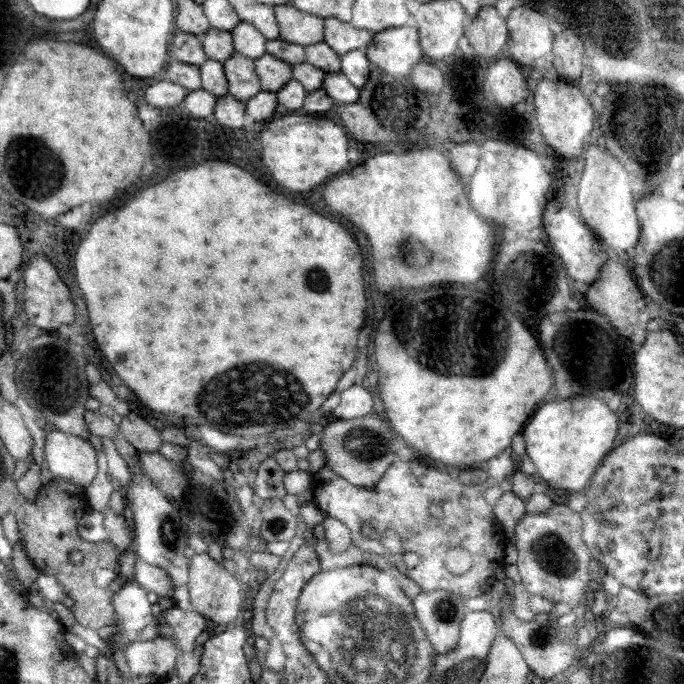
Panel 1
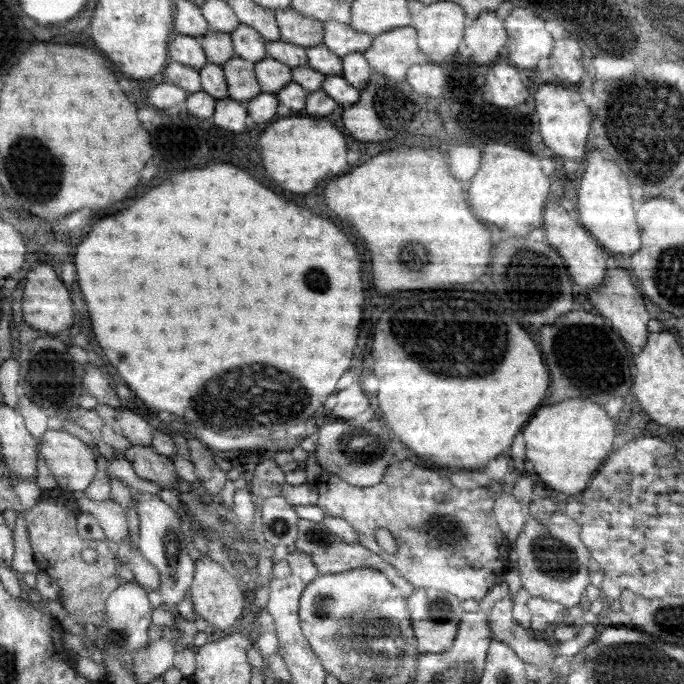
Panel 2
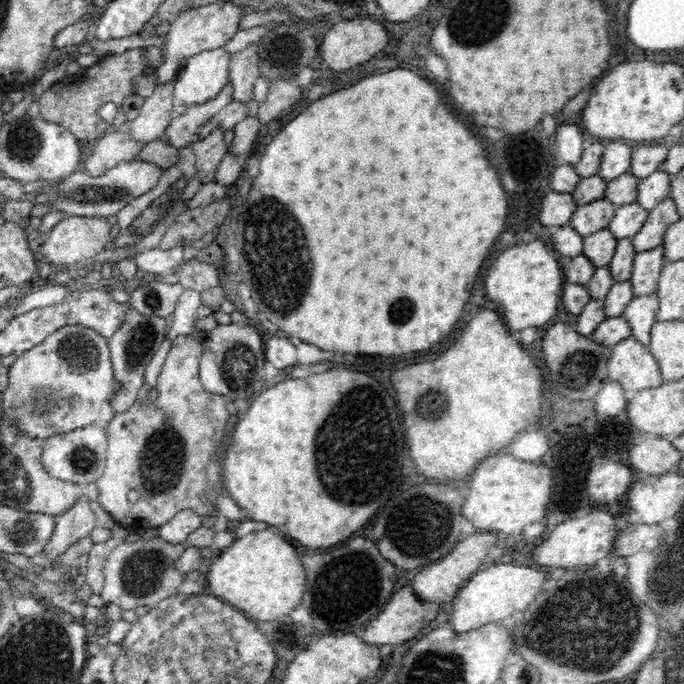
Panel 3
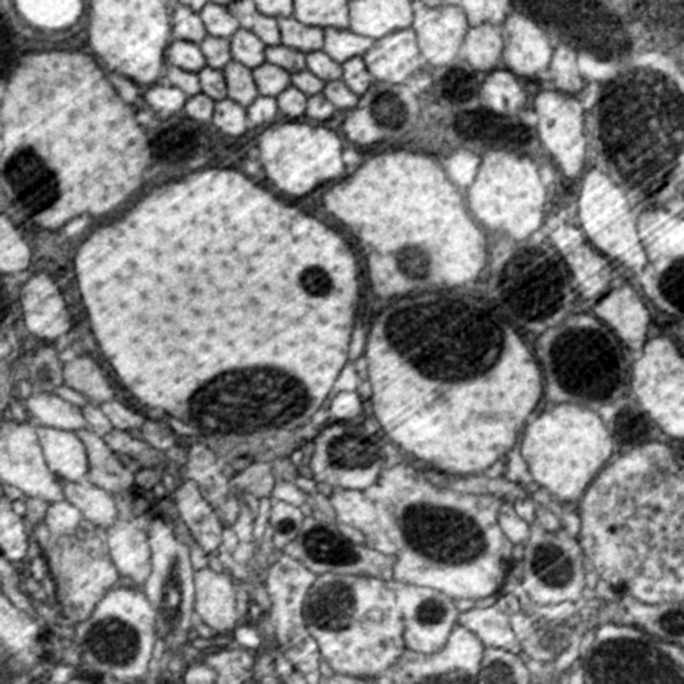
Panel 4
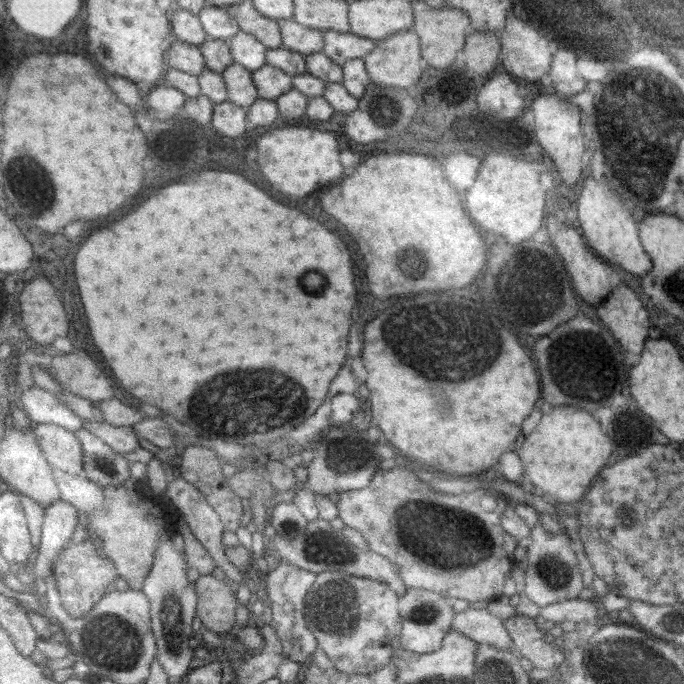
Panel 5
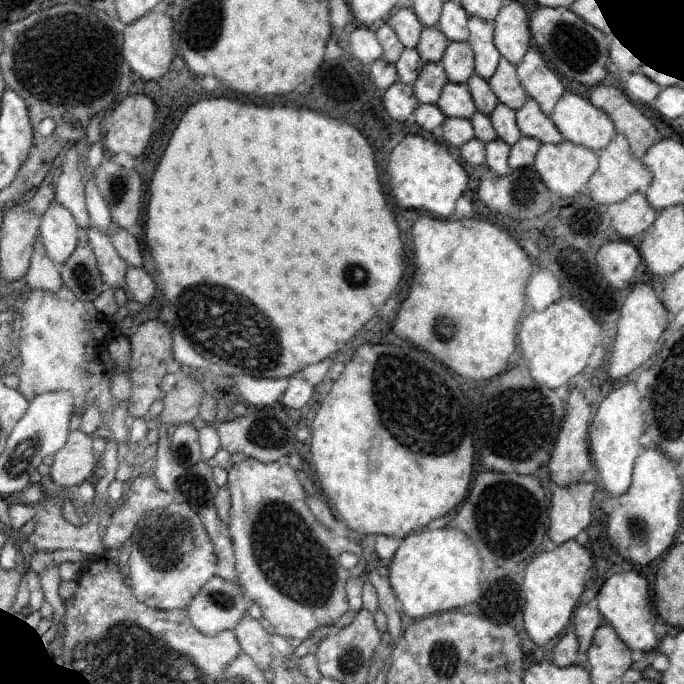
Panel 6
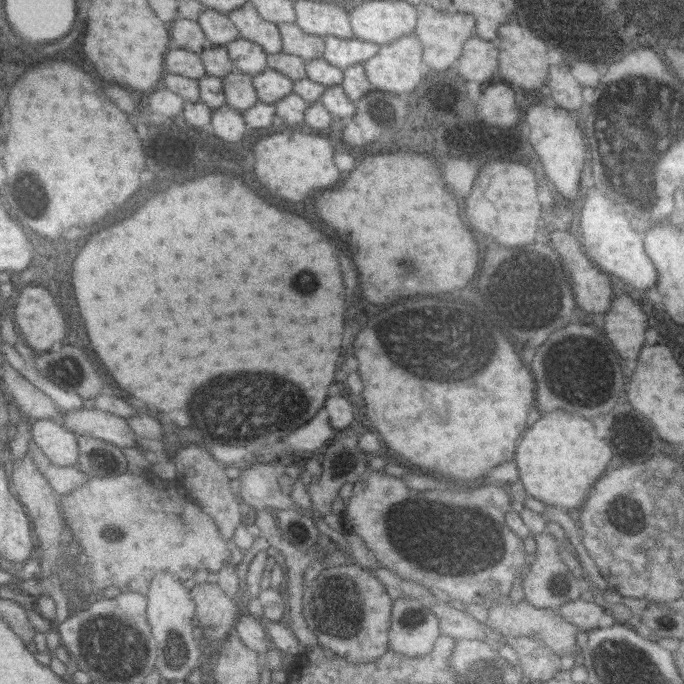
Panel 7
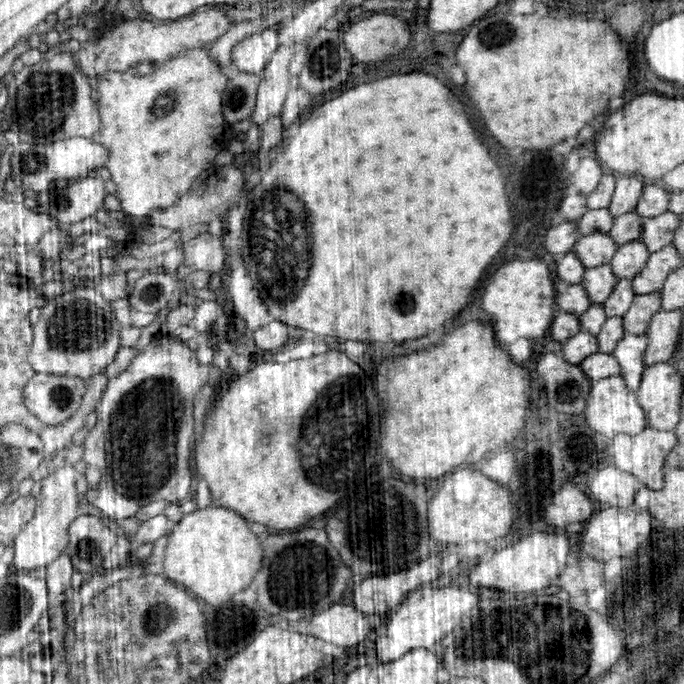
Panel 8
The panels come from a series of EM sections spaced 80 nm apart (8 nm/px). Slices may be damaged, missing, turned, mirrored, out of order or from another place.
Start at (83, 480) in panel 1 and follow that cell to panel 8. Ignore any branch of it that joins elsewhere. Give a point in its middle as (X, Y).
(252, 54)

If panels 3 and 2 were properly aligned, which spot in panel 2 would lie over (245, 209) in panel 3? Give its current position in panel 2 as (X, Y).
(201, 426)

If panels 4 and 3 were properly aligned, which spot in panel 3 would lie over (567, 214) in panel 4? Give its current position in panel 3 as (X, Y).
(490, 554)

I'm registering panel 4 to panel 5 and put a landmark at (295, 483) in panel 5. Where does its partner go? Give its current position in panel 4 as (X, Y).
(295, 483)

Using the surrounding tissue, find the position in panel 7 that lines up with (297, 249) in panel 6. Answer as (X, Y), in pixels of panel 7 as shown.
(247, 301)

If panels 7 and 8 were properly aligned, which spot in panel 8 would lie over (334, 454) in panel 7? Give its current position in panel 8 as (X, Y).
(230, 329)

